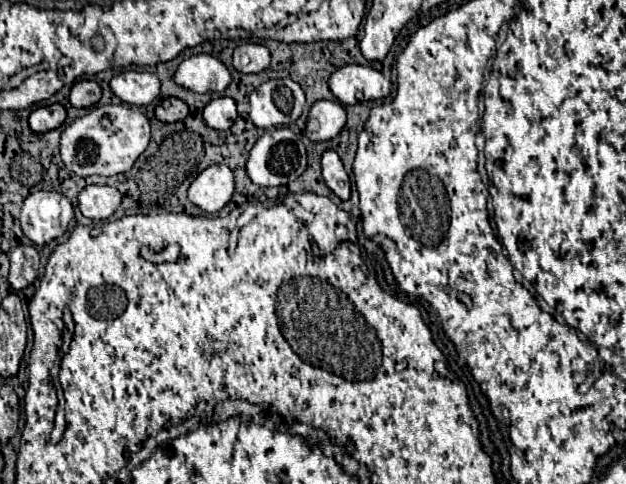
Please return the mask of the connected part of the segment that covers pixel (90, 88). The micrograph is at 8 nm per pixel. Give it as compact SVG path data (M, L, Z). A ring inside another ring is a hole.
M77 81L71 89L69 101L73 107L93 107L101 99L101 87L97 81Z

